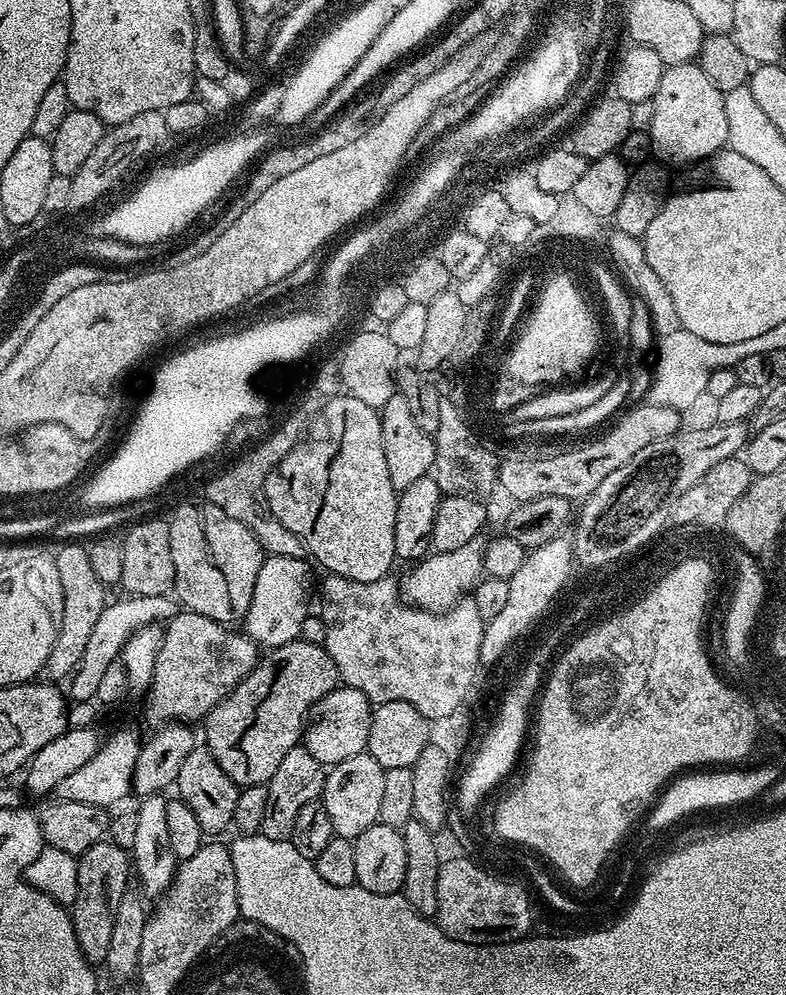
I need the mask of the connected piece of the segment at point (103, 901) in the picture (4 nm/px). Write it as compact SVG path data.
M100 840L90 850L86 850L76 861L78 866L78 898L70 905L70 915L74 934L82 954L93 966L105 963L110 947L110 934L113 933L114 918L118 914L119 903L129 891L130 856L111 840Z

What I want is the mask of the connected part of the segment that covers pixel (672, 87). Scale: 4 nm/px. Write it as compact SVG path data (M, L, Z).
M699 63L667 65L651 100L654 102L652 147L661 161L669 160L672 164L688 164L691 160L704 162L727 145L724 93L706 78Z

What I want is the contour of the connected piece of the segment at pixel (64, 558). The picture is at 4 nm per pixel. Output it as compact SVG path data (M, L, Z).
M64 542L59 547L54 552L54 559L58 566L58 578L62 581L62 618L54 650L50 650L50 658L46 658L39 675L41 681L55 685L67 681L82 662L86 642L106 605L106 585L98 578L98 574L94 574L87 547L80 542Z

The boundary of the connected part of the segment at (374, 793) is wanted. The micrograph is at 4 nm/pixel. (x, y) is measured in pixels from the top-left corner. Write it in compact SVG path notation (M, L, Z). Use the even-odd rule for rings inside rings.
M366 750L362 754L354 754L354 758L346 758L346 762L338 762L327 769L322 801L335 835L353 841L358 834L362 834L362 830L370 830L370 826L378 823L382 810L384 783L385 768L378 766L378 761Z

